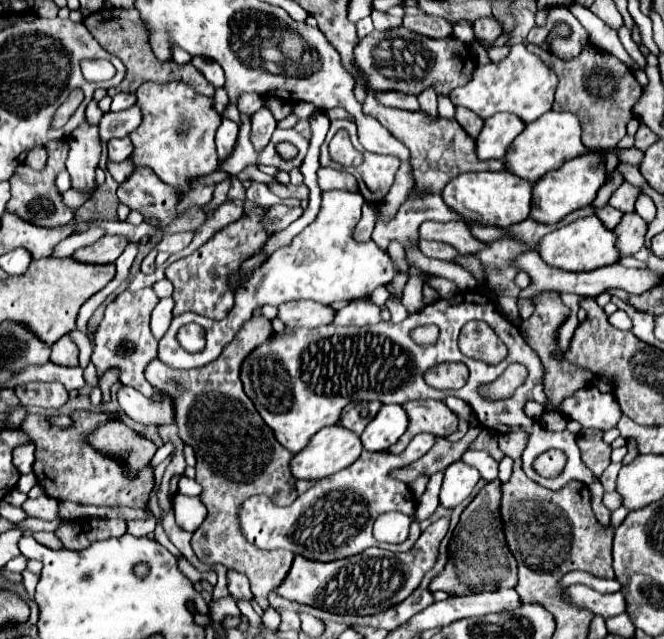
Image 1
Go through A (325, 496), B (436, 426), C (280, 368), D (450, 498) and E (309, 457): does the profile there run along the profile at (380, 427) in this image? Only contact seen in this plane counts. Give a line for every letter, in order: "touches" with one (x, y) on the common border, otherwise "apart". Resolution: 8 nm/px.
A: touches (375, 451)
B: touches (405, 430)
C: touches (393, 403)
D: apart
E: touches (361, 441)

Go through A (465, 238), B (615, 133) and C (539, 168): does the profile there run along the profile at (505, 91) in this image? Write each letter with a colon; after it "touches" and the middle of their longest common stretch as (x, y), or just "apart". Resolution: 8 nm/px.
A: apart
B: touches (551, 67)
C: touches (539, 116)

